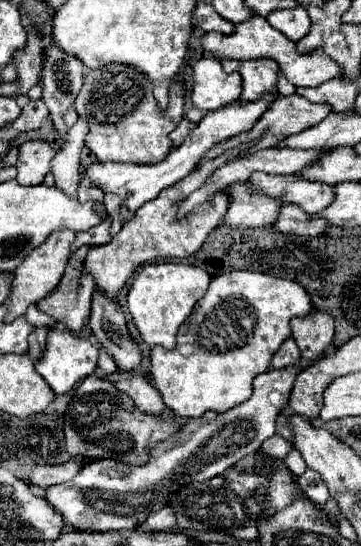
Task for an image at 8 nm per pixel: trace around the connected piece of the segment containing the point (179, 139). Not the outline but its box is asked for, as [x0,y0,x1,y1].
[170,118,194,146]

